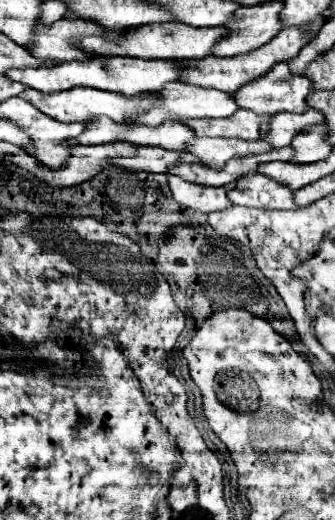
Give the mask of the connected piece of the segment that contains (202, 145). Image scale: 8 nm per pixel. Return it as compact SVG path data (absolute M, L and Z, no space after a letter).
M201 137L201 139L191 139L187 143L187 151L199 157L207 167L213 169L223 169L229 159L235 157L247 157L251 155L253 149L267 149L267 143L249 143L249 141L239 141L239 139L217 139L217 137Z

